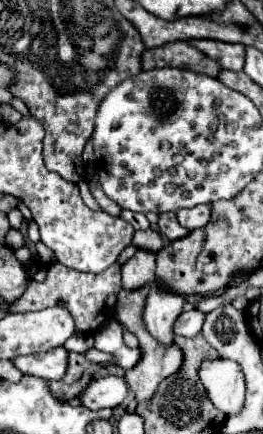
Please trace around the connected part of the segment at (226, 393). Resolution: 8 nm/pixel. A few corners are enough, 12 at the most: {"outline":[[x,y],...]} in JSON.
{"outline":[[205,361],[201,383],[211,403],[235,415],[245,379],[235,361]]}

